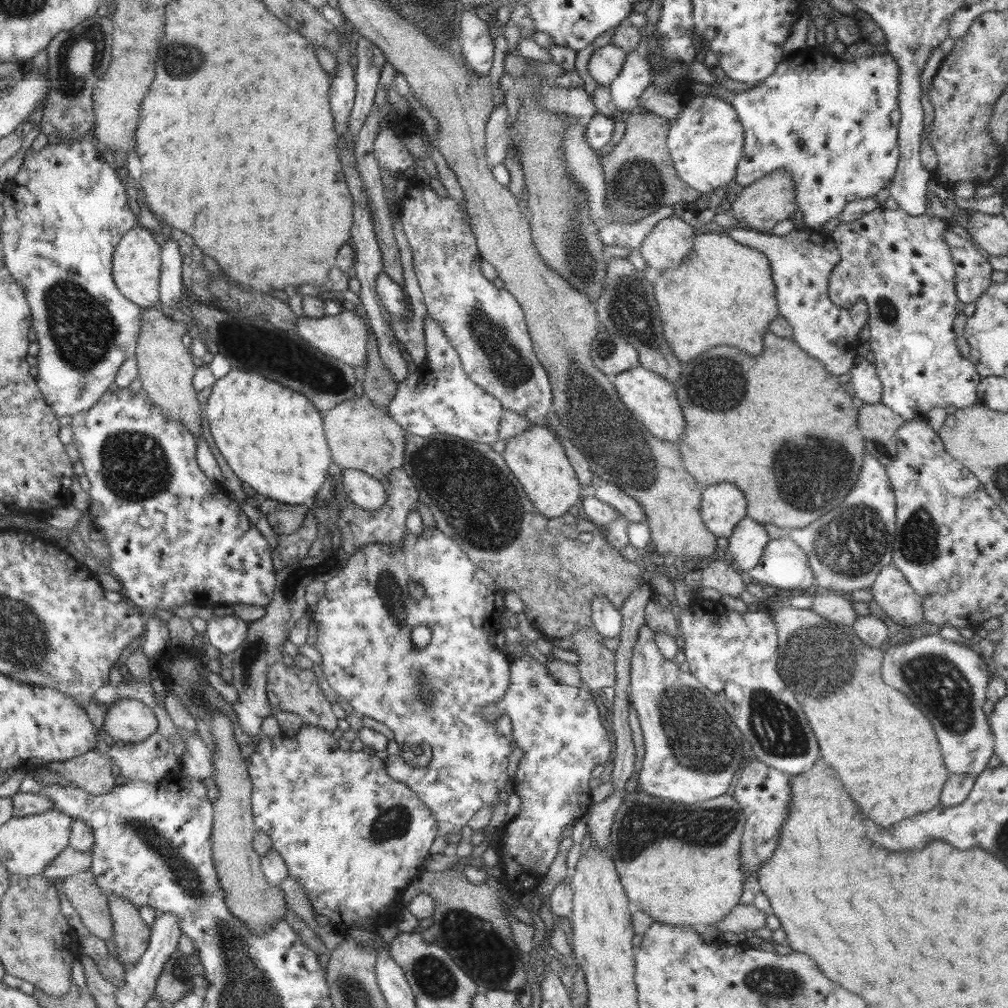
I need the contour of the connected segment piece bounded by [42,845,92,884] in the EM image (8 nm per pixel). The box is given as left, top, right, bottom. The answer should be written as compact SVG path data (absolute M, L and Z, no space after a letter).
M68 845L52 863L43 869L42 876L52 884L57 883L68 876L89 870L91 863L91 852L78 852Z

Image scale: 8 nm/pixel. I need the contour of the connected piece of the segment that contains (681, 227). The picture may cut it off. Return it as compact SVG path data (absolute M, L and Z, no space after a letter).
M677 216L660 220L638 249L650 265L649 274L676 268L692 250L696 234L695 228Z

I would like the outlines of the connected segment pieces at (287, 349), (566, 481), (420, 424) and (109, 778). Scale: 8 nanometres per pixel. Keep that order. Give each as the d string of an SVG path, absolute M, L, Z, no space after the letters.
M193 299L191 312L189 315L194 319L194 322L205 330L208 330L210 338L216 342L219 351L218 354L230 364L231 370L238 370L248 373L255 373L262 377L266 377L276 382L282 382L284 386L292 388L294 392L306 394L308 400L318 408L318 410L327 411L334 408L341 402L353 399L354 383L357 380L356 370L352 366L344 364L342 361L333 359L331 356L322 354L316 348L308 344L297 332L286 331L279 328L274 328L268 324L268 328L264 328L264 344L262 344L262 330L256 324L250 324L250 318L246 320L244 316L232 317L228 312L211 305L204 304Z
M545 425L530 426L519 435L511 436L501 454L507 467L520 481L527 497L541 515L558 518L568 513L572 506L580 505L585 492L564 452L562 443Z
M428 317L423 321L426 358L414 373L397 384L396 394L386 410L406 433L429 438L438 434L493 445L499 440L502 403L472 379L461 368L456 349L450 344L440 325Z
M96 747L73 759L50 762L44 766L90 794L110 792L115 787L112 760L106 753L97 751Z

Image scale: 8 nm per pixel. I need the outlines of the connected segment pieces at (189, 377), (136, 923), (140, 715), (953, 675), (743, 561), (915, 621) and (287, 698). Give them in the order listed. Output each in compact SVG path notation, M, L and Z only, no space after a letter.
M163 308L142 309L141 329L137 336L134 359L137 362L139 379L142 390L156 406L160 407L162 414L169 419L180 421L196 438L202 433L200 414L203 405L196 399L197 390L193 387L193 377L199 362L195 360L191 351L182 343L182 336L188 332L188 324L174 321L162 313Z
M108 895L107 901L118 960L126 965L136 964L147 949L151 927L142 920L139 908L128 899Z
M122 699L106 712L104 730L110 738L138 742L160 731L154 711L136 699Z
M922 633L910 643L892 646L883 653L881 672L884 682L896 690L902 690L913 706L930 720L949 774L972 775L976 778L988 767L990 757L995 753L993 732L988 717L982 710L989 683L986 663L974 650L945 640L940 634L928 636Z
M746 516L738 522L728 540L729 548L724 555L748 573L759 563L769 538L762 523Z
M895 563L887 564L882 568L870 592L874 595L874 602L894 622L924 627L920 595L908 585Z
M276 662L268 669L266 690L267 699L274 712L292 712L302 720L304 726L314 726L331 733L337 728L338 719L332 711L332 704L324 696L312 669L302 669L296 665L288 667L282 662Z

